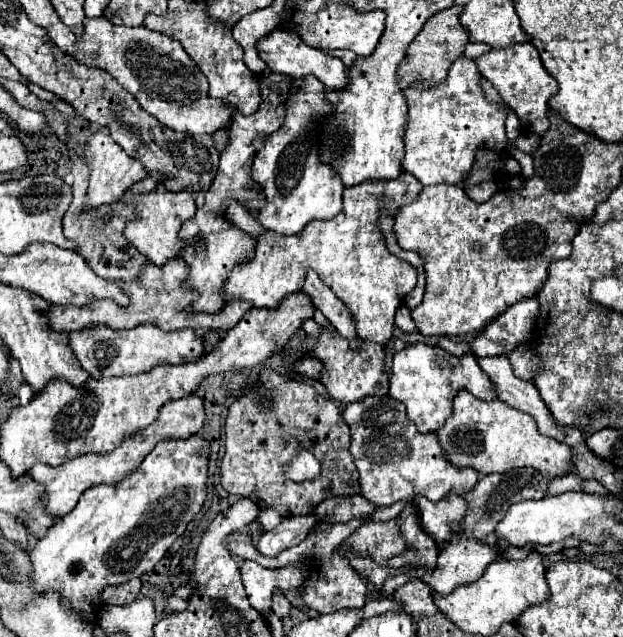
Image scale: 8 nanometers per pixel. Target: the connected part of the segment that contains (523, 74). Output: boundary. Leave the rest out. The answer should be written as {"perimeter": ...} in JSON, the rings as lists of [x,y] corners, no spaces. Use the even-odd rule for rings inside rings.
{"perimeter":[[[524,42],[518,46],[504,48],[504,50],[490,50],[482,54],[476,62],[478,62],[478,70],[482,70],[484,78],[492,82],[492,86],[502,96],[504,104],[512,112],[516,112],[522,124],[522,130],[532,132],[532,134],[544,134],[550,126],[548,116],[546,116],[548,98],[554,94],[554,90],[558,90],[556,88],[558,82],[554,82],[554,78],[542,66],[538,50],[530,42]]]}

